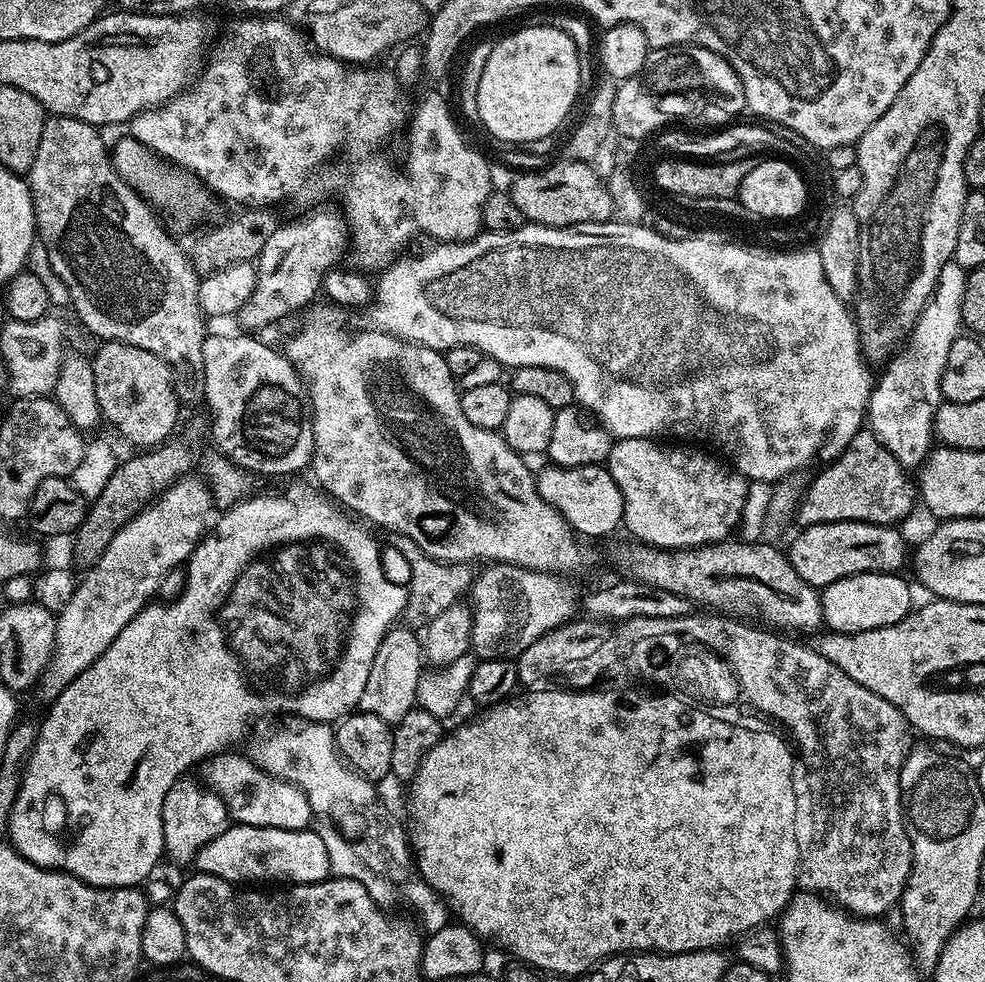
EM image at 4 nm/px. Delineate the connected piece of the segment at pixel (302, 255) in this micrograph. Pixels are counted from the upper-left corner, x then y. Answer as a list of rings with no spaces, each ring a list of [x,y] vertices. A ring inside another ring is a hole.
[[[320,212],[301,224],[281,223],[274,234],[270,234],[266,246],[262,246],[262,254],[254,261],[254,294],[250,294],[246,306],[242,306],[234,317],[235,323],[244,327],[241,329],[252,334],[259,333],[259,328],[268,328],[291,312],[299,313],[317,299],[316,292],[318,296],[324,275],[337,267],[339,260],[336,259],[346,250],[346,224],[339,215],[336,216]]]

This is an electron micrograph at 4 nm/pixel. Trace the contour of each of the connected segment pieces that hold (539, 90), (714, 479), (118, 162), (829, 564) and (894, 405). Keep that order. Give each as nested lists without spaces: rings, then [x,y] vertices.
[[[536,24],[497,39],[478,83],[479,123],[496,140],[532,144],[565,127],[580,92],[580,52],[568,32]]]
[[[646,436],[616,440],[613,443],[606,467],[614,482],[618,482],[618,490],[622,490],[623,527],[629,528],[636,535],[633,537],[637,541],[659,548],[697,548],[703,544],[717,544],[720,540],[729,539],[737,531],[742,506],[746,506],[749,481],[723,459],[699,447],[667,448],[664,444],[667,443],[657,442]]]
[[[130,134],[125,135],[125,140],[111,145],[110,155],[112,167],[120,178],[135,192],[140,193],[169,225],[177,224],[180,228],[192,228],[207,218],[214,196],[192,172],[185,172],[183,168],[177,168],[176,165],[161,160],[156,153],[142,146],[142,142],[138,142]]]
[[[851,520],[850,522],[826,522],[810,524],[799,529],[800,533],[786,548],[790,566],[798,570],[798,578],[802,578],[811,588],[823,590],[830,582],[838,582],[838,578],[846,578],[854,574],[867,572],[895,572],[905,567],[904,540],[900,537],[901,529],[887,524],[867,524]]]
[[[954,262],[942,266],[931,301],[922,310],[906,343],[887,361],[885,372],[878,376],[868,399],[867,427],[905,470],[919,469],[934,444],[932,423],[942,403],[942,370],[946,370],[950,346],[962,332],[962,296],[966,294],[967,281],[968,272],[962,266]]]

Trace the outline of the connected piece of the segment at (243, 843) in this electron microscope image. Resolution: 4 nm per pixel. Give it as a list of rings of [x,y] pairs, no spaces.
[[[235,822],[229,823],[228,829],[222,834],[218,834],[218,838],[214,838],[214,842],[206,842],[206,846],[202,846],[194,864],[199,871],[214,874],[237,886],[244,886],[249,882],[260,882],[256,880],[284,880],[280,882],[288,886],[322,882],[329,879],[332,871],[330,858],[326,854],[326,842],[322,842],[319,831],[313,830],[311,827],[282,830],[281,828],[263,828]]]

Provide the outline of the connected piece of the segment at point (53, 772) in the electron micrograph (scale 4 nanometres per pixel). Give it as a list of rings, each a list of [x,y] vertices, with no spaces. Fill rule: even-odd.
[[[266,496],[246,498],[223,513],[216,529],[209,531],[196,545],[186,561],[188,581],[184,593],[173,604],[149,603],[110,642],[110,646],[87,668],[56,700],[51,701],[44,721],[39,721],[36,744],[24,765],[20,777],[18,798],[12,807],[10,821],[10,843],[20,855],[25,856],[40,868],[51,868],[57,872],[69,872],[74,878],[92,884],[95,888],[135,888],[151,874],[165,855],[162,838],[162,802],[176,780],[185,775],[187,768],[195,769],[209,756],[231,749],[244,736],[248,720],[263,712],[297,712],[305,721],[336,722],[349,715],[359,705],[362,690],[366,690],[366,678],[370,678],[370,666],[374,666],[374,654],[382,646],[382,638],[401,619],[408,601],[408,589],[403,583],[395,584],[384,573],[380,561],[380,548],[356,525],[346,520],[331,503],[322,500],[291,500],[288,496]],[[322,554],[330,554],[330,562],[340,566],[322,568]],[[342,564],[350,564],[356,572],[346,572]],[[212,664],[222,672],[228,696],[220,696],[218,680],[212,680]]]

